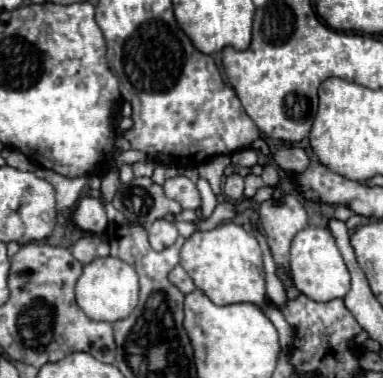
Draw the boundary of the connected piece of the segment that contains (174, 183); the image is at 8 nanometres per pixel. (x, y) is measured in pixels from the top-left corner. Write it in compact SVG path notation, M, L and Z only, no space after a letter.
M176 176L176 178L168 178L164 182L164 192L168 198L180 202L182 208L190 208L196 210L202 206L200 200L200 192L196 188L196 184L192 180L188 180L186 176Z

